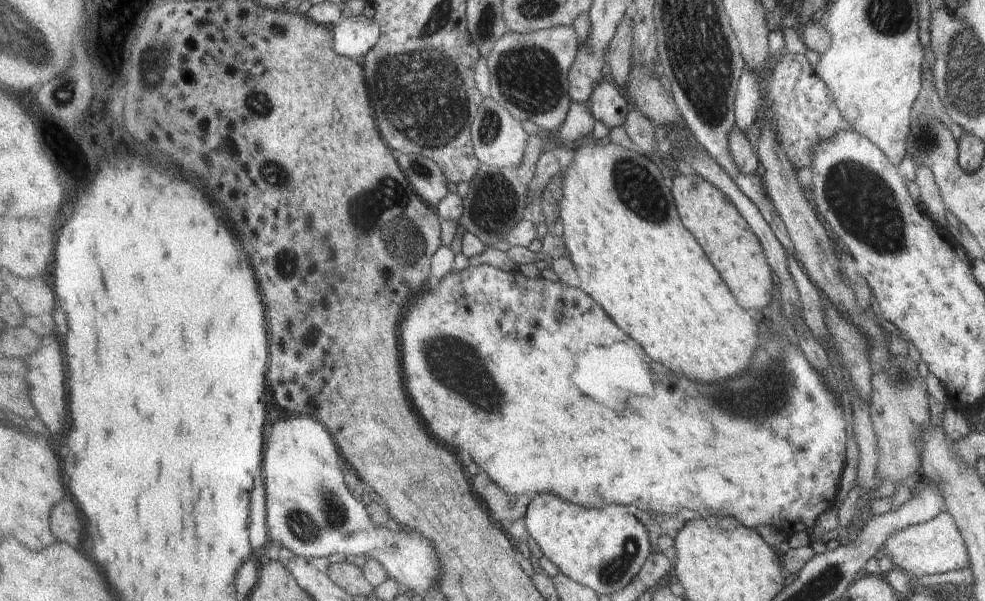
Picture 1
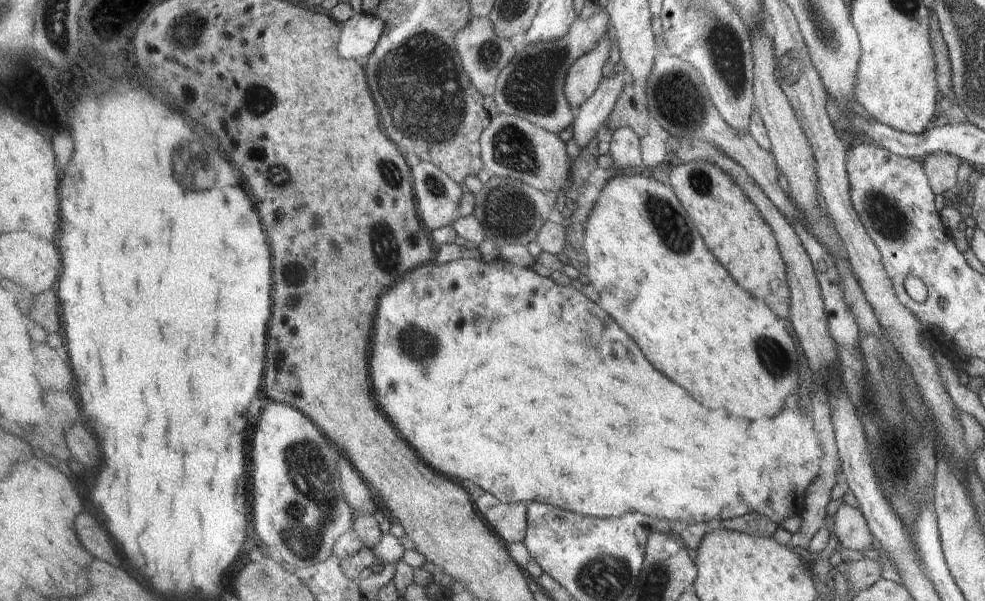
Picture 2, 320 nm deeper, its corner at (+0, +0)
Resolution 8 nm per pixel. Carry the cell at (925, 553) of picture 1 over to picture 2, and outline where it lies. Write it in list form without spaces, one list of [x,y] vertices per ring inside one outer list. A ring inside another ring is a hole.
[[[841,503],[829,520],[833,536],[841,546],[852,551],[869,548],[872,534],[859,510]]]

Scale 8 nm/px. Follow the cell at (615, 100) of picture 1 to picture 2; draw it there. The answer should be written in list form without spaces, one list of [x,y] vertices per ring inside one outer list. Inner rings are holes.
[[[621,127],[611,135],[609,153],[615,168],[637,168],[644,165],[642,140],[632,128]]]

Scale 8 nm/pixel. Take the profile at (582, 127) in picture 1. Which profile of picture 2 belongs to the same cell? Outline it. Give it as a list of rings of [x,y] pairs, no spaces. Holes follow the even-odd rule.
[[[619,66],[616,73],[612,77],[605,77],[600,82],[597,92],[580,106],[576,111],[572,130],[574,139],[581,148],[597,136],[599,128],[603,128],[615,110],[623,87],[635,82],[635,77],[626,68]]]

